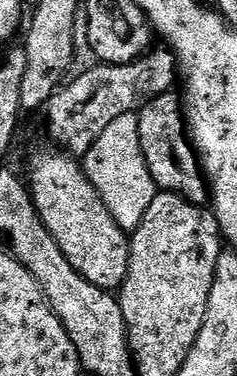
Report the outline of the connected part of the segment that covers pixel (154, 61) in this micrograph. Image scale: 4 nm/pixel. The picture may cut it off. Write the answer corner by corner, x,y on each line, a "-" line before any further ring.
151,49
128,64
94,64
91,70
84,71
79,78
71,77
59,88
44,107
46,130
51,140
58,145
55,147
65,148
74,156
84,156
100,132
104,132
104,128
108,128
116,116
133,114
141,110
150,99
171,93
175,89
174,81
179,81
180,67
173,50
161,49

